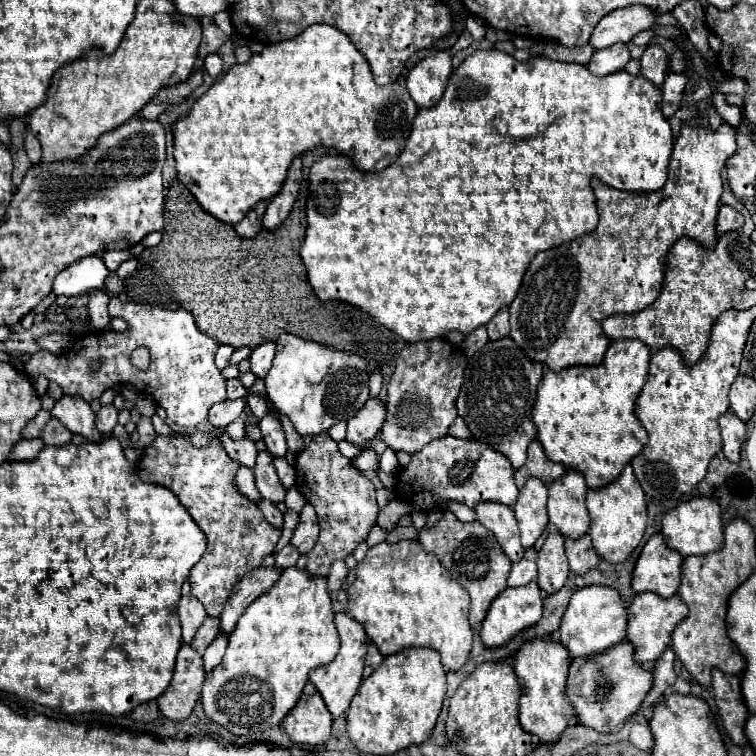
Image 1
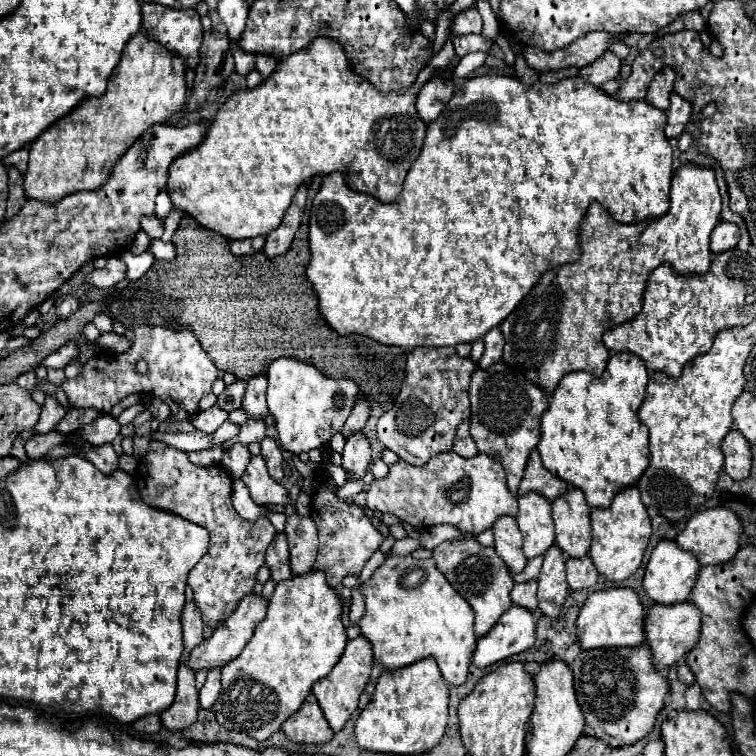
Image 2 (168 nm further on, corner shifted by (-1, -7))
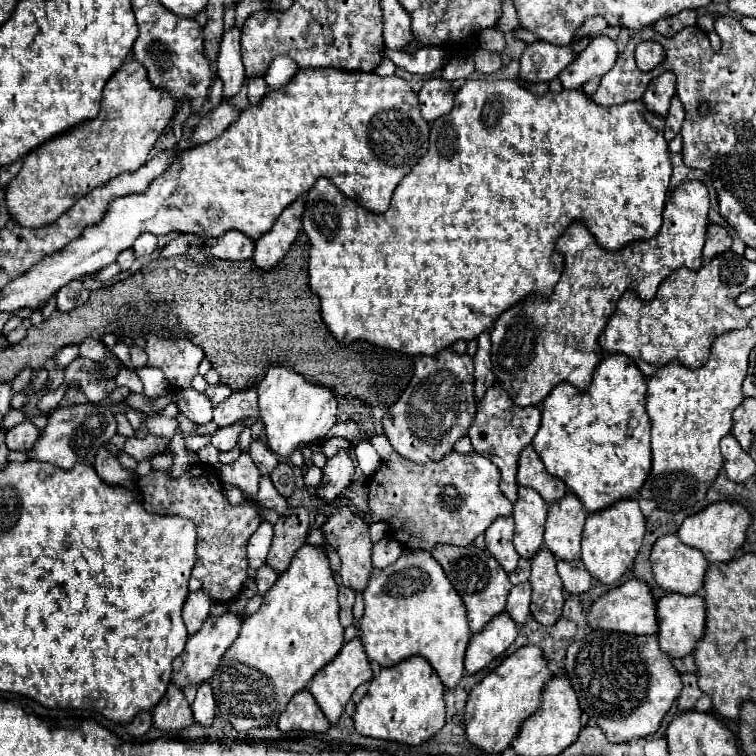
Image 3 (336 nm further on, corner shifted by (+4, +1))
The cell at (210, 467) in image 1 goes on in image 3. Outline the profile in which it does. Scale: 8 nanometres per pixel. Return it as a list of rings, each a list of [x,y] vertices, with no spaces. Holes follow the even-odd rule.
[[[196,464],[178,480],[172,480],[168,472],[152,470],[148,476],[140,478],[138,484],[144,508],[150,514],[178,514],[190,518],[198,528],[198,546],[196,546],[196,566],[192,576],[202,580],[202,590],[210,594],[214,602],[230,602],[242,592],[242,586],[248,578],[248,560],[246,547],[248,538],[260,526],[260,514],[252,502],[230,504],[220,488],[220,478],[214,466]]]

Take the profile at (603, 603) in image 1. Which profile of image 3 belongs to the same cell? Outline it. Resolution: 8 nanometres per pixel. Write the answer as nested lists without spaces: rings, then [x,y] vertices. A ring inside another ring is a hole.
[[[628,580],[610,592],[606,592],[588,614],[588,624],[594,630],[614,630],[614,632],[626,632],[626,634],[656,634],[658,632],[658,620],[656,620],[656,600],[644,580]]]

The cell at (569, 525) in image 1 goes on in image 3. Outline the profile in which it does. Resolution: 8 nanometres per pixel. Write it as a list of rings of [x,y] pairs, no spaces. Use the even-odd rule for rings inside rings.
[[[568,492],[558,502],[550,504],[544,530],[544,546],[558,558],[572,562],[580,558],[580,538],[588,512],[576,494]]]

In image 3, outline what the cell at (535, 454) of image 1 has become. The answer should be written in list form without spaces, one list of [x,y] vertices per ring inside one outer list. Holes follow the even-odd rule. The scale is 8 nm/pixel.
[[[526,446],[520,454],[516,480],[518,480],[518,486],[534,488],[548,504],[560,500],[568,492],[566,484],[560,478],[554,478],[546,472],[540,456],[532,446]]]

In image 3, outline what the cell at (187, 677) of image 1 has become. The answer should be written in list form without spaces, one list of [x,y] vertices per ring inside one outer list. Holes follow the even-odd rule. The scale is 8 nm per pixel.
[[[168,686],[160,704],[152,710],[152,722],[158,730],[184,730],[194,724],[192,710],[182,690],[176,686]]]

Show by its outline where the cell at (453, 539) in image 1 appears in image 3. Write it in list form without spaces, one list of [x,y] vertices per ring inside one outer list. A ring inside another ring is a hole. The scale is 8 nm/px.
[[[474,544],[466,548],[458,546],[438,546],[438,550],[432,550],[432,556],[442,564],[448,580],[456,588],[456,592],[462,596],[466,612],[468,612],[468,622],[470,630],[482,632],[482,628],[498,614],[504,612],[506,608],[506,598],[508,592],[512,590],[512,584],[508,580],[508,574],[502,570],[502,566],[488,554],[478,550]]]

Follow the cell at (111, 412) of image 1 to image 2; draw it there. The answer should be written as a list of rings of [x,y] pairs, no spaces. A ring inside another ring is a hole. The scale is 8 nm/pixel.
[[[101,414],[95,422],[85,424],[79,434],[83,434],[83,440],[93,444],[93,446],[101,446],[105,442],[113,442],[113,438],[119,434],[119,422],[109,416],[109,414]]]

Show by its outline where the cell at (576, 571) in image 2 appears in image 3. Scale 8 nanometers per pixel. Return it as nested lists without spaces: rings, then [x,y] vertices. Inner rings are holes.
[[[558,560],[558,574],[564,582],[564,590],[570,594],[588,592],[592,586],[592,578],[588,570],[582,566],[582,560],[576,560],[576,562]]]

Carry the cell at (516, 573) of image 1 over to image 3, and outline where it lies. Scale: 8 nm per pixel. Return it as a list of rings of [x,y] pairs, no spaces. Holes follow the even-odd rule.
[[[524,582],[524,584],[518,584],[510,590],[510,598],[508,598],[508,604],[506,604],[506,614],[510,614],[510,618],[516,622],[516,624],[524,624],[526,618],[530,616],[530,582]]]

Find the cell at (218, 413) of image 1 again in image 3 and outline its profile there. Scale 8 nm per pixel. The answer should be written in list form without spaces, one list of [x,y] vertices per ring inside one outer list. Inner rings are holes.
[[[180,388],[174,394],[178,410],[188,420],[192,420],[194,424],[208,424],[212,420],[212,404],[202,392],[196,392],[194,388]]]

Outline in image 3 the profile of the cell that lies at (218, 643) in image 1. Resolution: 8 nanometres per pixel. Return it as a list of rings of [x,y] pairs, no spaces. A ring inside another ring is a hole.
[[[202,684],[198,686],[198,696],[192,704],[192,712],[194,712],[194,720],[200,726],[212,726],[214,722],[214,714],[216,714],[216,702],[212,696],[212,688],[210,684]]]

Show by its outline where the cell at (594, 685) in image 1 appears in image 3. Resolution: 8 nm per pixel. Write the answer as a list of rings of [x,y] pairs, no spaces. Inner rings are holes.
[[[590,630],[582,640],[572,642],[568,646],[564,670],[572,688],[578,694],[580,708],[588,716],[590,724],[600,726],[606,738],[614,744],[656,734],[662,718],[666,716],[666,712],[672,708],[672,704],[678,700],[682,692],[680,672],[672,666],[670,656],[660,650],[658,636],[634,636],[624,632]]]

